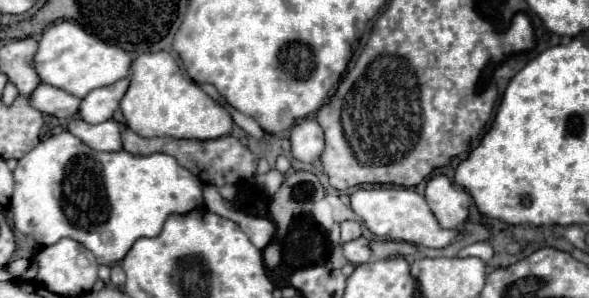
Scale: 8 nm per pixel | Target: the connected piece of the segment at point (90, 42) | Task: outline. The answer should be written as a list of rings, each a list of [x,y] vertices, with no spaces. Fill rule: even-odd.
[[[73,21],[53,23],[43,31],[39,41],[39,51],[35,55],[35,67],[43,83],[65,89],[75,97],[85,97],[89,91],[105,85],[113,85],[115,81],[127,77],[131,73],[131,55],[117,47],[109,45],[89,33],[85,33]]]

